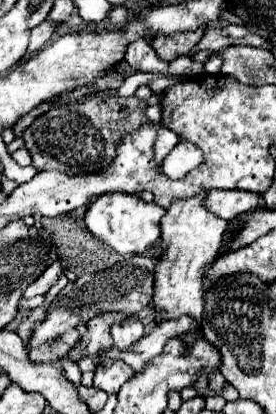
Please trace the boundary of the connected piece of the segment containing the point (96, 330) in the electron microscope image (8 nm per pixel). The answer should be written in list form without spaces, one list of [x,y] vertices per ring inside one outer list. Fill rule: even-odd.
[[[106,313],[106,315],[96,315],[96,319],[90,319],[90,323],[86,325],[88,327],[88,345],[86,347],[74,347],[68,357],[72,361],[78,361],[80,357],[88,355],[88,357],[96,357],[102,349],[108,349],[112,345],[112,339],[110,339],[110,327],[124,319],[122,313]]]

